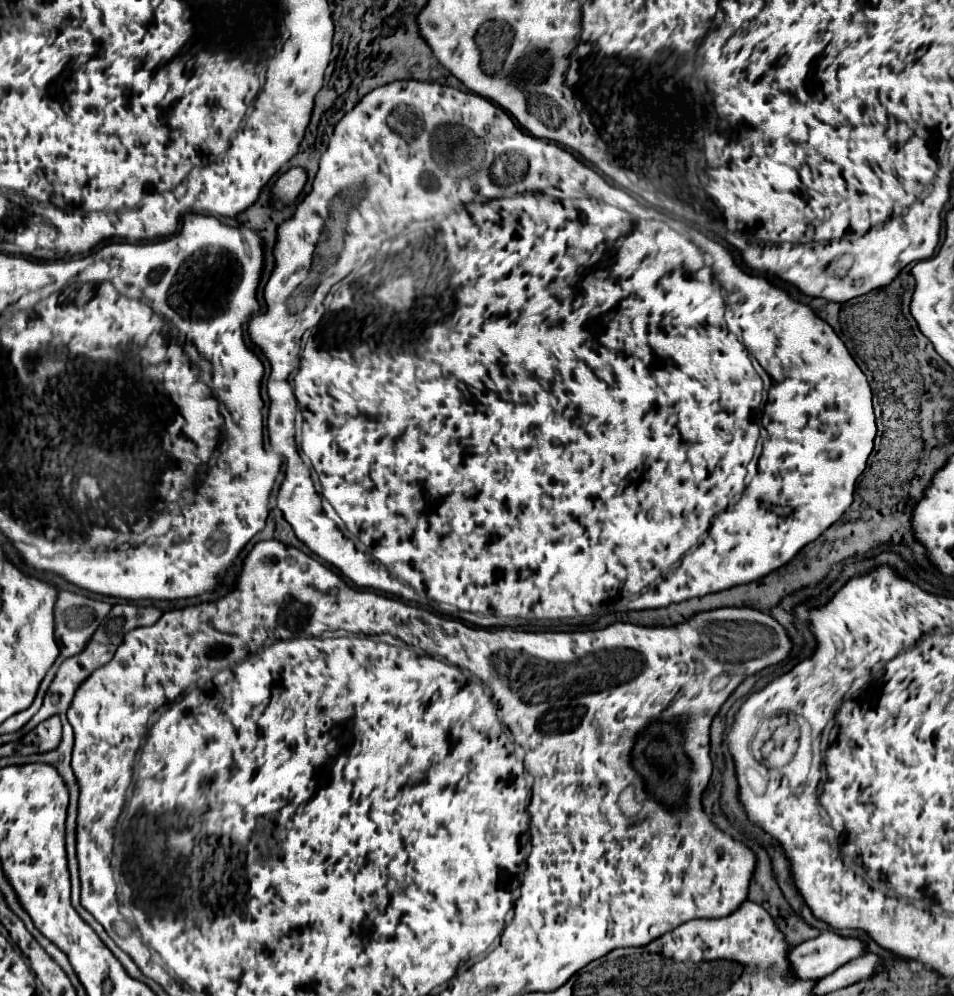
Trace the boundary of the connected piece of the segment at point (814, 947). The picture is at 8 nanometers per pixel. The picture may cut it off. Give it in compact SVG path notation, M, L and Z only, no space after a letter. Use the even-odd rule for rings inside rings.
M828 930L792 948L790 962L798 978L824 978L842 964L860 958L866 946L868 944L860 938L846 938Z

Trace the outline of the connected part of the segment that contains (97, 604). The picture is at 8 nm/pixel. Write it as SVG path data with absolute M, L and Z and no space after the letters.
M58 592L54 604L56 640L90 640L110 604L72 592Z

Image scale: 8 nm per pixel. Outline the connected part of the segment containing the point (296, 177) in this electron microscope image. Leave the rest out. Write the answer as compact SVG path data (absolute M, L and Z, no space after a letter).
M290 168L288 172L280 174L276 184L272 186L272 200L270 200L272 206L276 204L276 200L286 200L284 206L290 206L298 198L304 182L306 182L306 172L302 168Z

